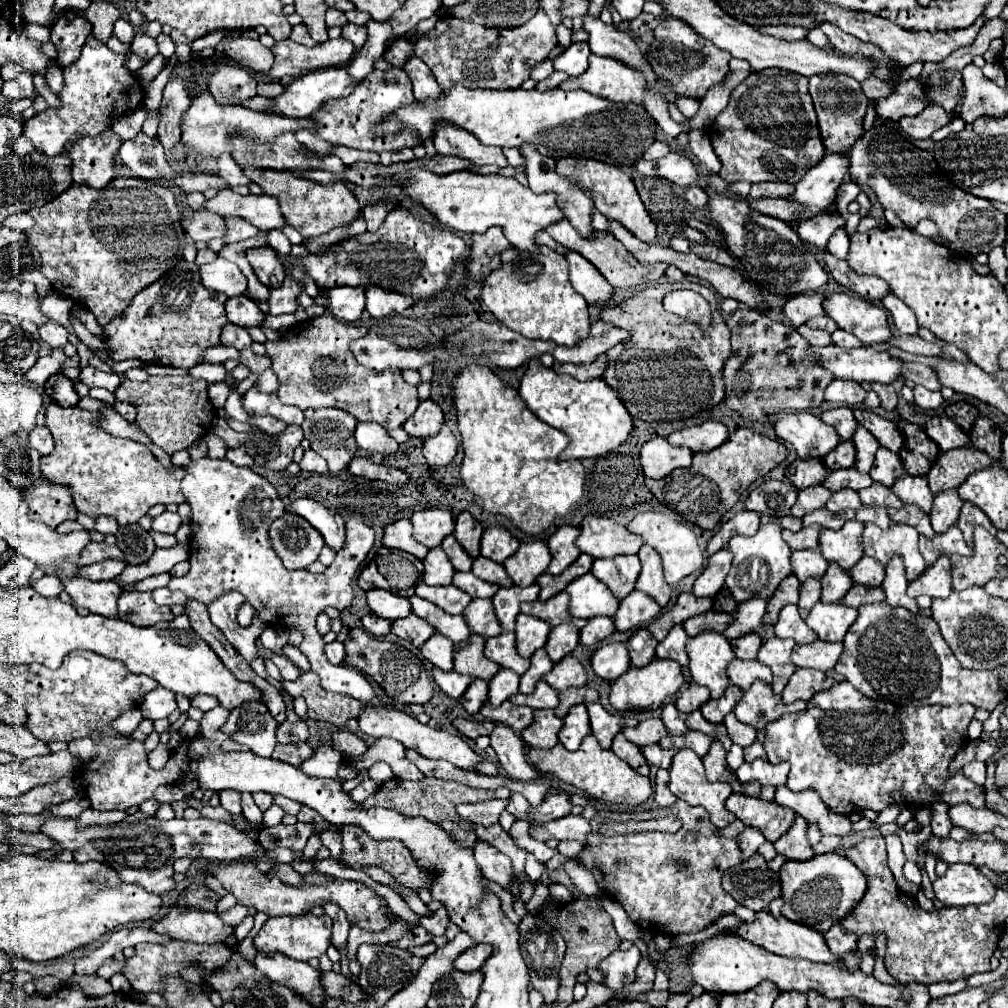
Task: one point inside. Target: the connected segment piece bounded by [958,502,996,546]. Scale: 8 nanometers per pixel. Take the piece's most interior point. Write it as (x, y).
(969, 516)

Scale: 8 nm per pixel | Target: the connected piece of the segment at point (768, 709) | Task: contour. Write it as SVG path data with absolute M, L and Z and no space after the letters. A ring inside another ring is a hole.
M756 682L744 692L742 700L734 708L734 714L740 722L750 724L756 730L760 730L784 714L804 712L806 708L808 708L808 702L804 700L794 702L794 704L784 704L782 698L772 692L770 684Z

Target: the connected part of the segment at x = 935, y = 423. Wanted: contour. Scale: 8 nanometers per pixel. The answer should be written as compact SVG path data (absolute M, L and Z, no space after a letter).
M930 416L924 424L926 434L940 446L940 450L950 450L970 444L970 438L956 426L948 416Z

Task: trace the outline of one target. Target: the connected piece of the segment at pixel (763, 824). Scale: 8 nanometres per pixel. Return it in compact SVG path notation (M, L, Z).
M730 794L726 808L746 826L758 828L770 842L776 842L780 836L784 836L796 818L792 810L780 808L776 802L764 802L760 798L750 798L744 794Z

